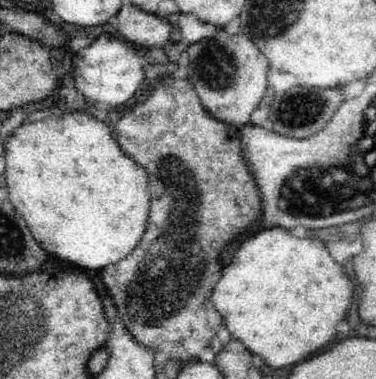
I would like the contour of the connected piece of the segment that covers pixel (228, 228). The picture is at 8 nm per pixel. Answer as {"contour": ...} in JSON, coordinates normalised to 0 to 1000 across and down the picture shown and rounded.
{"contour":[[[455,201],[431,208],[420,219],[420,230],[399,245],[388,266],[362,277],[367,288],[335,298],[314,330],[309,330],[309,356],[314,356],[311,377],[330,404],[351,414],[372,441],[383,443],[394,459],[391,493],[402,509],[402,546],[396,549],[394,586],[386,591],[383,620],[375,623],[372,641],[362,646],[330,675],[330,683],[311,686],[309,694],[293,694],[282,704],[261,715],[261,731],[277,747],[287,778],[298,786],[298,799],[309,807],[322,850],[335,860],[338,876],[351,887],[354,900],[407,921],[412,931],[431,931],[447,947],[479,947],[479,953],[500,953],[500,947],[521,947],[529,942],[532,926],[553,916],[574,889],[580,863],[593,852],[593,836],[572,810],[561,802],[564,768],[574,760],[585,739],[588,715],[596,699],[585,699],[585,668],[596,662],[596,652],[612,633],[633,620],[654,620],[665,615],[662,599],[697,567],[694,515],[684,504],[684,488],[676,483],[673,464],[665,462],[662,441],[654,441],[649,406],[644,406],[644,375],[630,356],[633,332],[598,330],[596,322],[577,319],[564,311],[564,301],[553,301],[553,290],[532,272],[532,259],[513,245],[511,216],[495,211],[471,211]]]}

